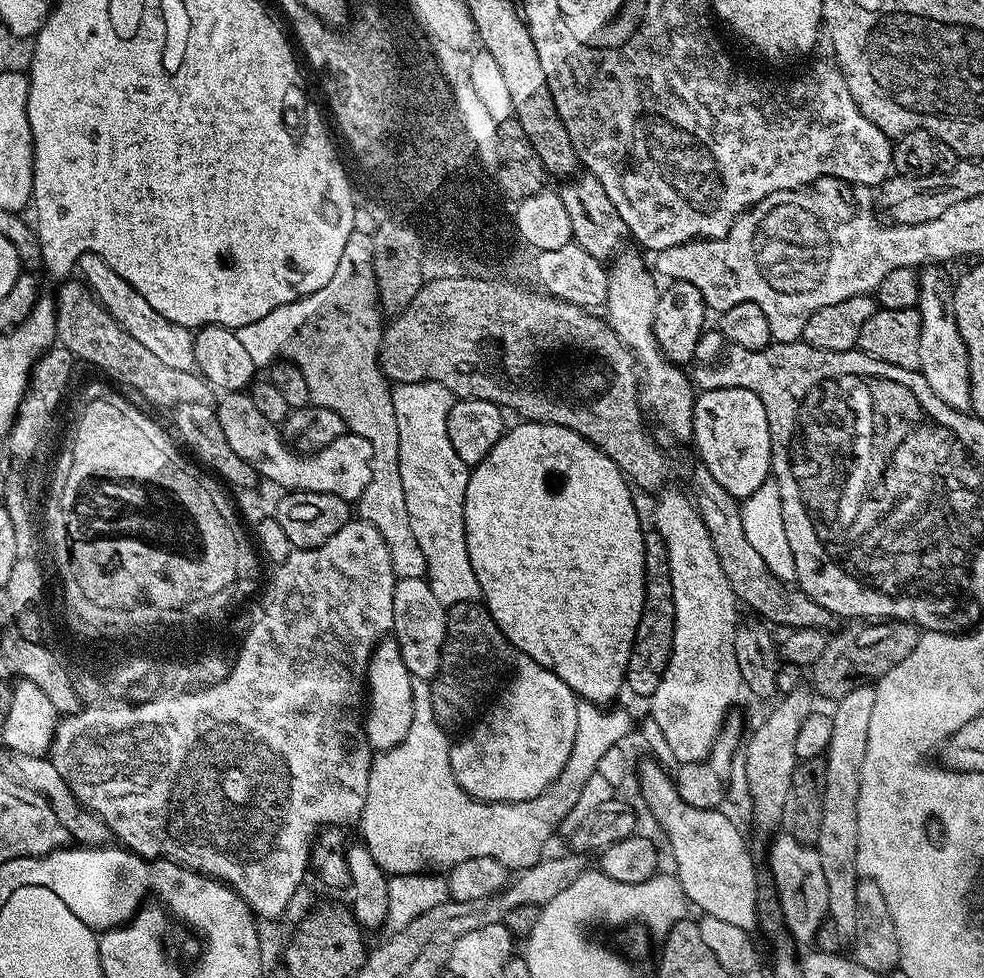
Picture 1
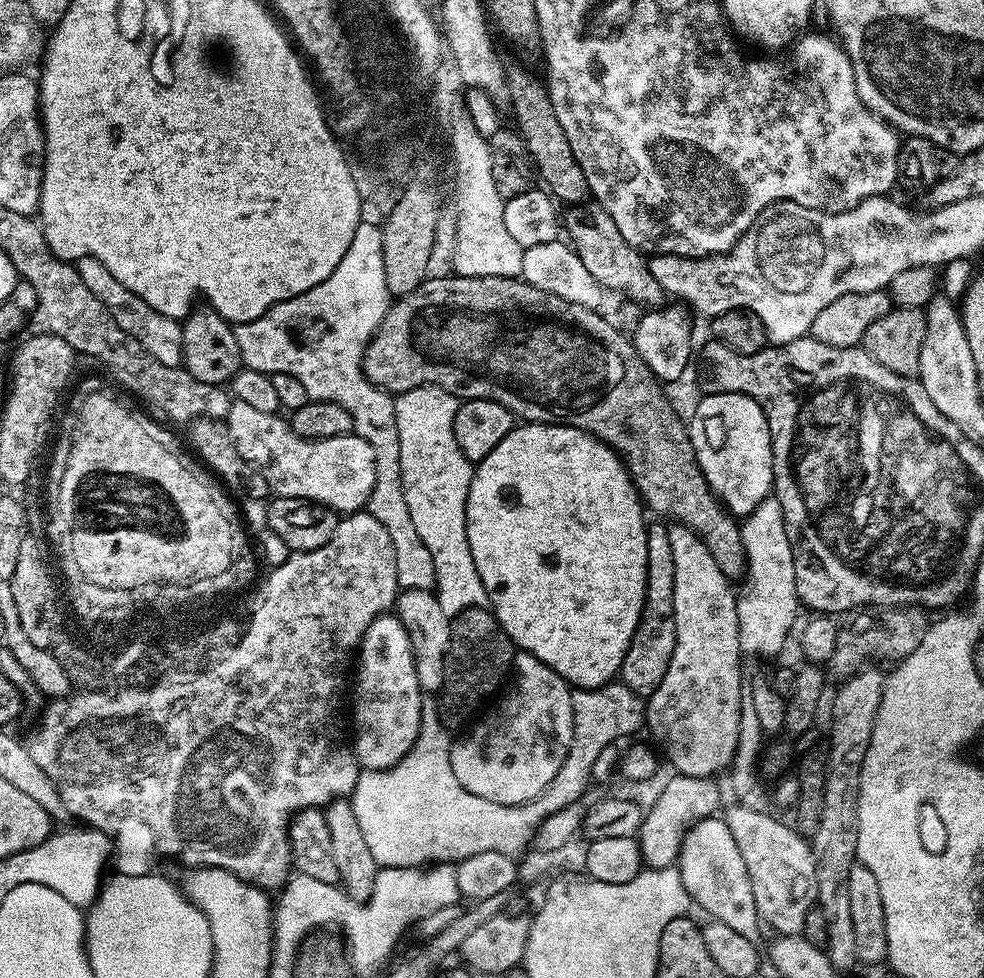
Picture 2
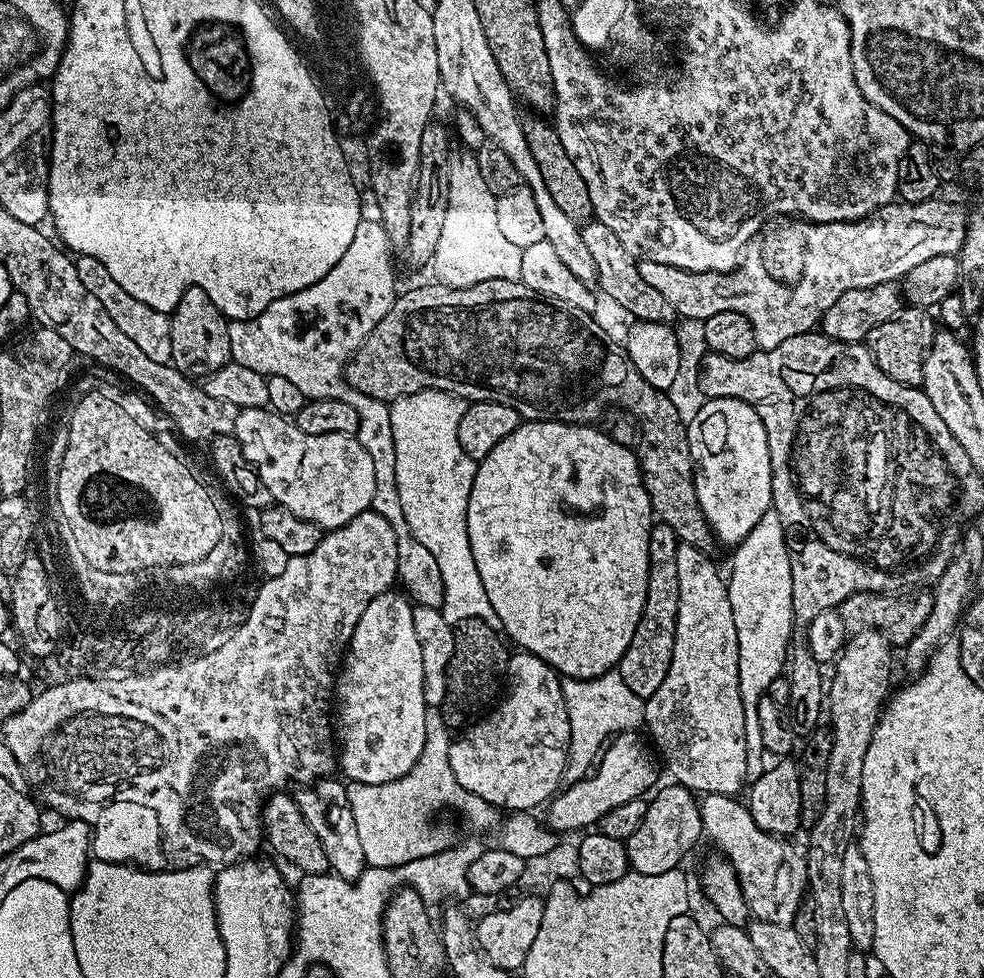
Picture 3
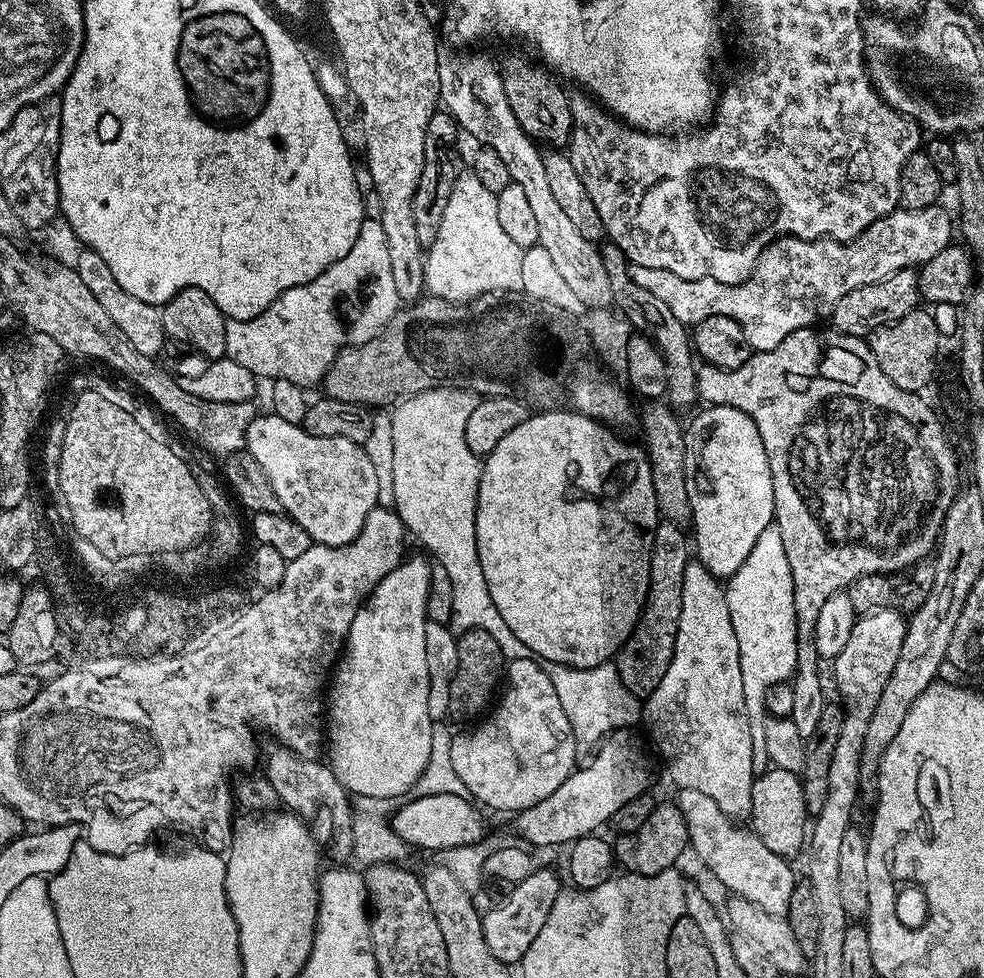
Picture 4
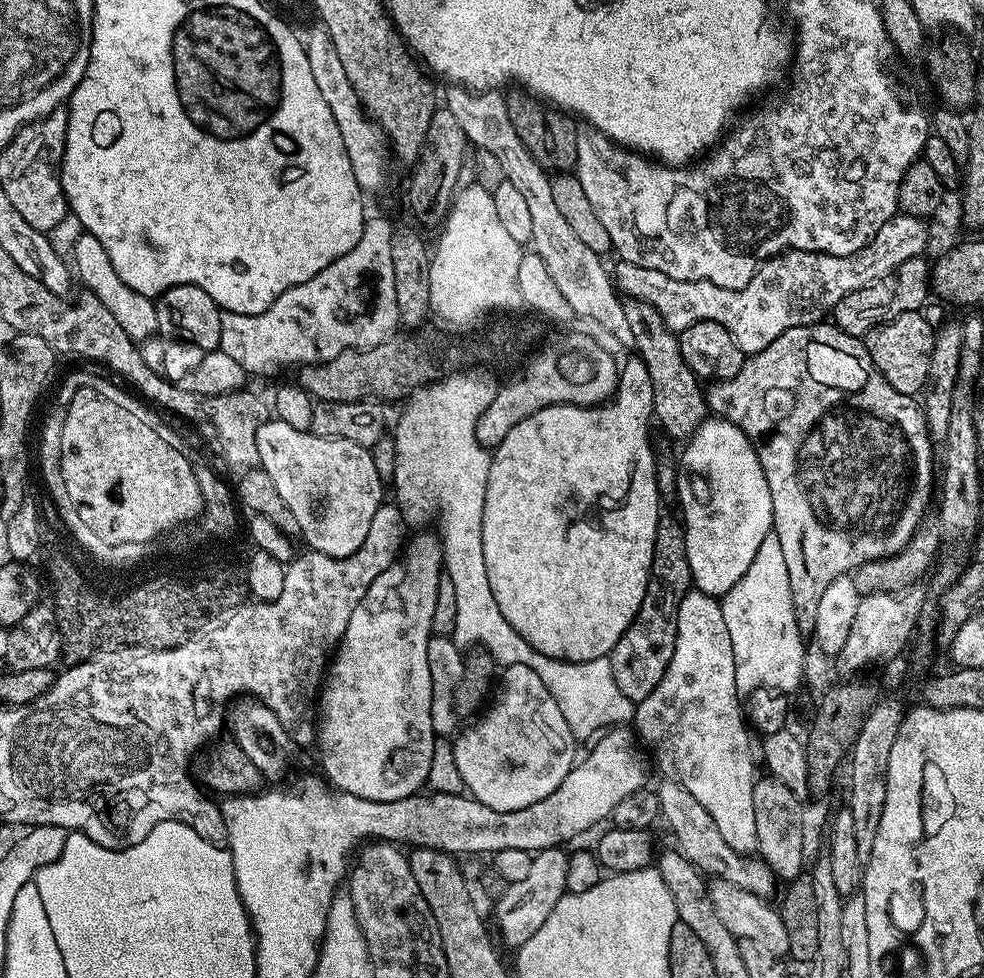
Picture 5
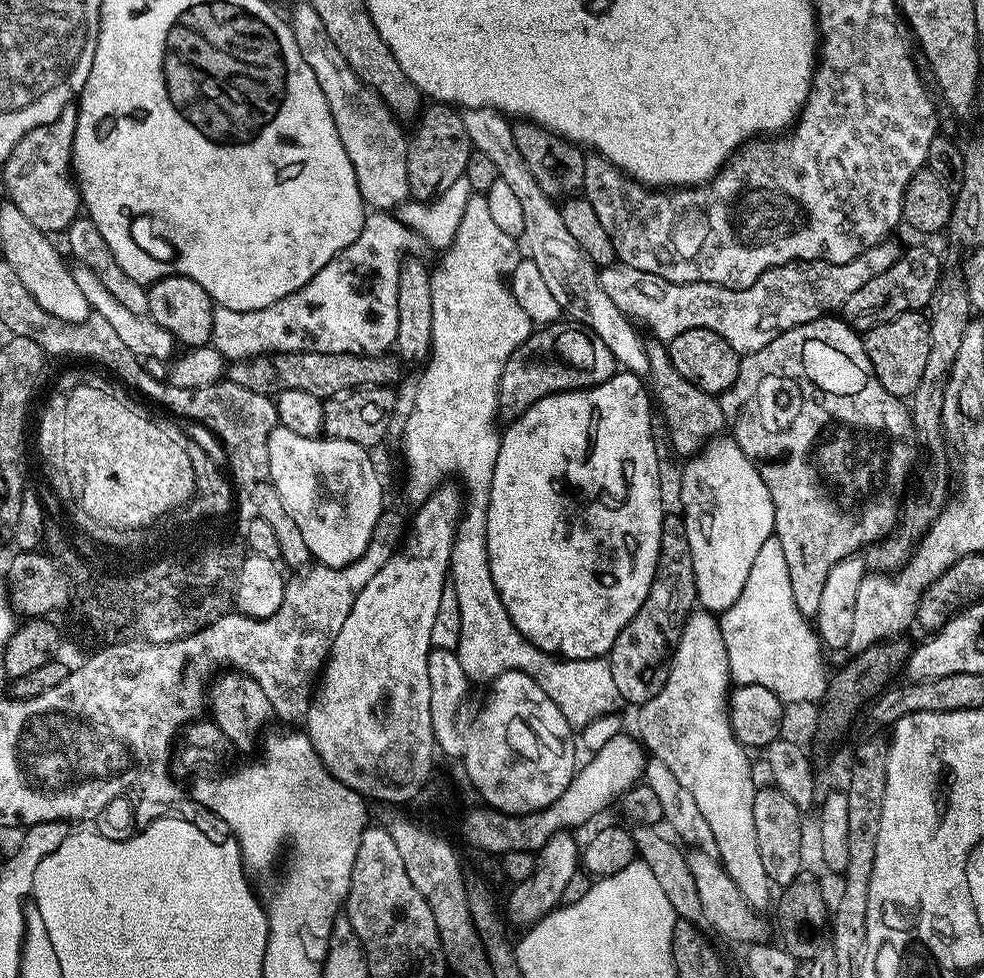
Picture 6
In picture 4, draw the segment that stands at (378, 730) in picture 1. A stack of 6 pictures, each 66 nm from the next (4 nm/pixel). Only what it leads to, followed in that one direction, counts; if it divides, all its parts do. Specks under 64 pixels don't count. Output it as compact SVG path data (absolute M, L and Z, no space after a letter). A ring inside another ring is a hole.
M411 556L401 560L399 566L374 586L358 614L354 614L354 622L344 641L326 696L326 763L334 778L338 778L353 797L386 800L403 792L411 793L430 760L434 721L430 718L430 710L426 710L426 698L430 698L430 674L426 670L425 630L430 622L428 591L432 568L424 565L418 557Z

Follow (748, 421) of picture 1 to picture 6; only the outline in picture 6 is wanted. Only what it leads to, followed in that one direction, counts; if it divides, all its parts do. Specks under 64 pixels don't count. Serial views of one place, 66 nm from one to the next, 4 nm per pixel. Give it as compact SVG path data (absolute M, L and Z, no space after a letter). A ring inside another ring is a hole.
M731 438L709 440L685 464L680 504L694 558L696 598L703 611L723 614L738 602L758 549L776 531L774 502L759 467Z

